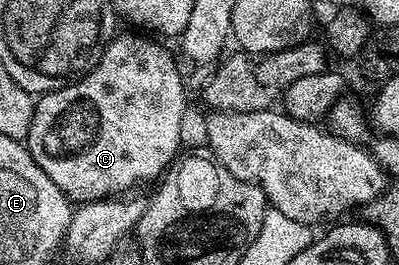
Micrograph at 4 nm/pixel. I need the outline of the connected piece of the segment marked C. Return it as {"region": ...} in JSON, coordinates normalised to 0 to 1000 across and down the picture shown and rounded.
{"region":[[[336,113],[316,117],[326,121],[311,125],[308,136],[306,125],[288,132],[286,147],[276,155],[276,166],[261,189],[251,234],[218,287],[203,287],[183,317],[165,317],[155,332],[143,332],[135,347],[103,351],[93,366],[85,400],[80,475],[65,509],[63,551],[80,581],[90,619],[120,657],[120,672],[130,672],[130,687],[140,687],[140,702],[150,702],[155,728],[178,762],[218,762],[226,755],[303,743],[308,732],[336,717],[323,717],[323,709],[336,709],[343,694],[366,694],[373,679],[386,675],[386,683],[393,683],[439,615],[441,592],[449,585],[446,555],[456,543],[456,464],[466,453],[466,317],[456,306],[456,272],[446,260],[446,242],[436,230],[434,204],[411,170],[393,166],[393,158],[406,158],[378,143],[373,132],[348,128]]]}

